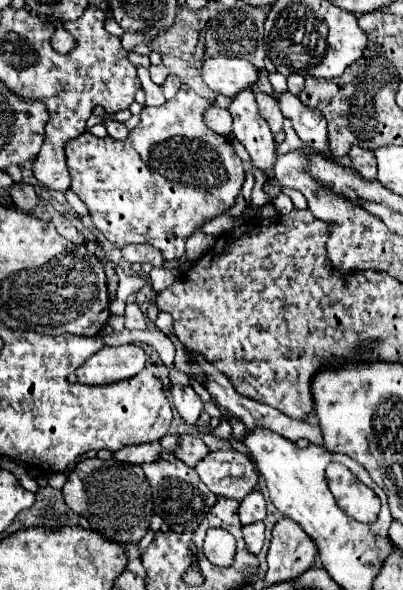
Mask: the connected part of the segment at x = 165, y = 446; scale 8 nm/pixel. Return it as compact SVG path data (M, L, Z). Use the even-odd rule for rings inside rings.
M165 436L163 440L157 440L151 444L121 448L113 454L113 458L123 464L143 464L143 462L153 462L163 452L175 452L175 448L177 448L177 436Z

